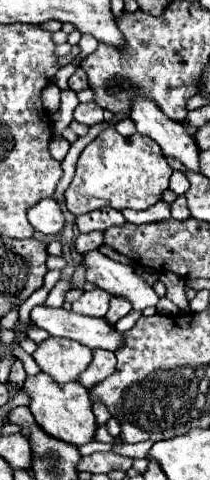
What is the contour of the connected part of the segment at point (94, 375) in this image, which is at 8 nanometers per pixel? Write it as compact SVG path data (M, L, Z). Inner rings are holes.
M93 350L93 360L89 364L89 368L81 374L79 382L85 388L93 388L95 384L99 384L101 380L105 380L107 376L113 374L115 368L115 354L107 352L107 350Z

